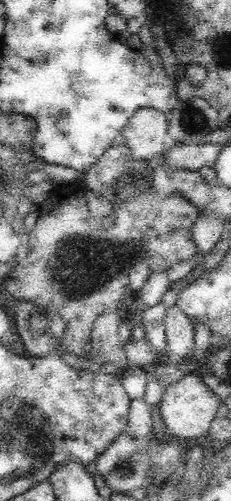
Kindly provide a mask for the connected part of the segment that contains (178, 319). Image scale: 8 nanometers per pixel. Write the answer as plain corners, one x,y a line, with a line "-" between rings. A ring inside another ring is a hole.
176,305
166,310
166,355
171,363
179,363
190,357
194,350
194,321
181,312

